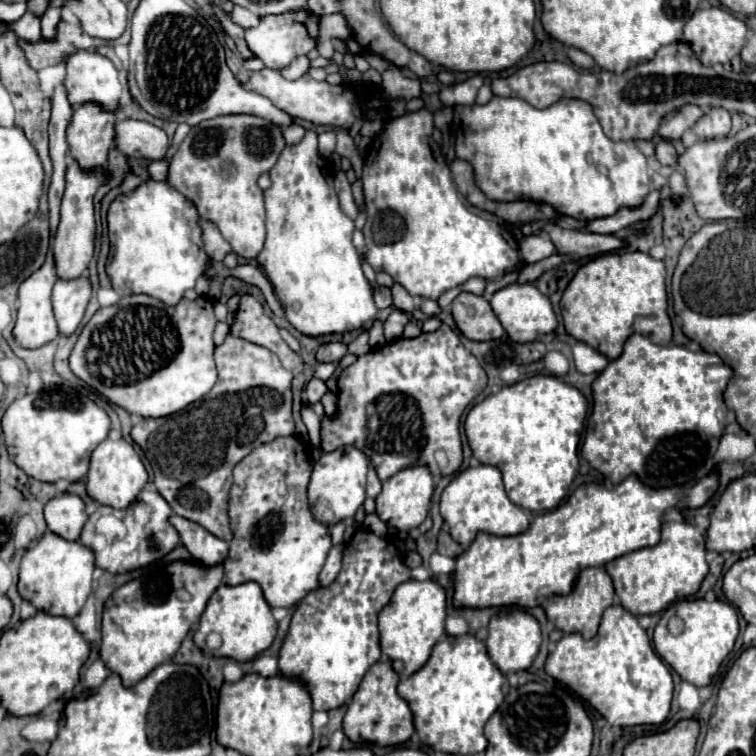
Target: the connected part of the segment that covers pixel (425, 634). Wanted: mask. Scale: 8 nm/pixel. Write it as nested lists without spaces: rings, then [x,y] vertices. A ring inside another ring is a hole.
[[[428,579],[428,581],[406,581],[396,587],[392,601],[380,611],[378,627],[380,627],[380,645],[382,653],[392,659],[392,665],[400,679],[408,679],[416,673],[430,657],[432,647],[446,633],[446,589]]]

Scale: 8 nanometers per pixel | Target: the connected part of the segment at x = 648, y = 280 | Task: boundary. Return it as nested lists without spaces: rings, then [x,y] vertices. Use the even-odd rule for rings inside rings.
[[[642,251],[604,253],[578,269],[560,301],[566,331],[600,349],[610,361],[620,357],[624,341],[632,333],[642,333],[658,345],[672,343],[672,323],[668,317],[666,267]]]

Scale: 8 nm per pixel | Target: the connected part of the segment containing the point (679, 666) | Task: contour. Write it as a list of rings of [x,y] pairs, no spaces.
[[[690,599],[690,601],[678,601],[674,605],[674,613],[684,619],[684,633],[678,637],[672,637],[666,629],[666,613],[662,615],[660,623],[654,629],[654,647],[658,655],[688,683],[696,687],[704,687],[712,681],[716,675],[720,663],[726,659],[726,655],[732,651],[734,641],[740,633],[738,625],[738,613],[733,605],[722,600],[710,603],[706,599]]]

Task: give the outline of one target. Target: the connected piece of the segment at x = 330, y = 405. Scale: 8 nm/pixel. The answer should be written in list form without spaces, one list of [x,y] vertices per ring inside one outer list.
[[[328,391],[320,401],[322,401],[322,405],[324,405],[325,414],[330,417],[330,419],[334,419],[337,411],[337,396]]]

